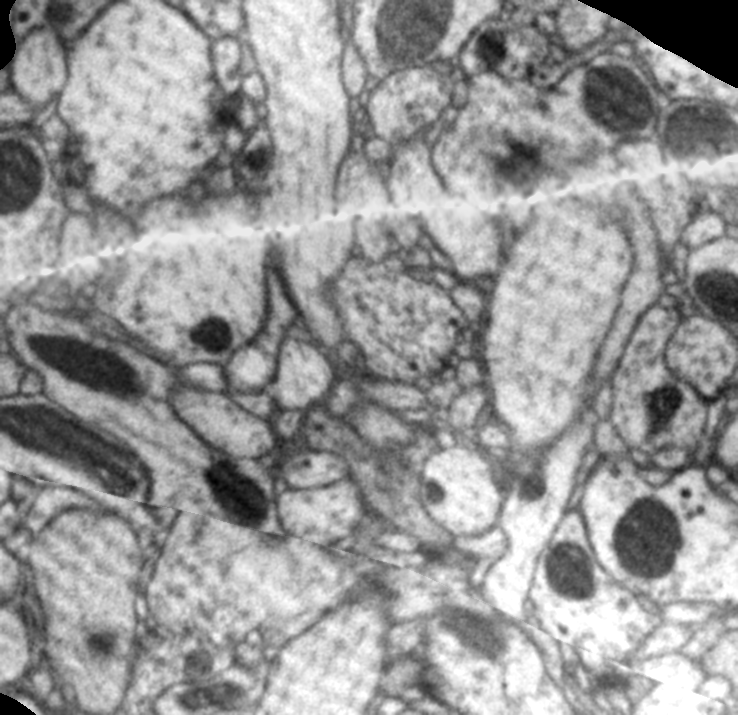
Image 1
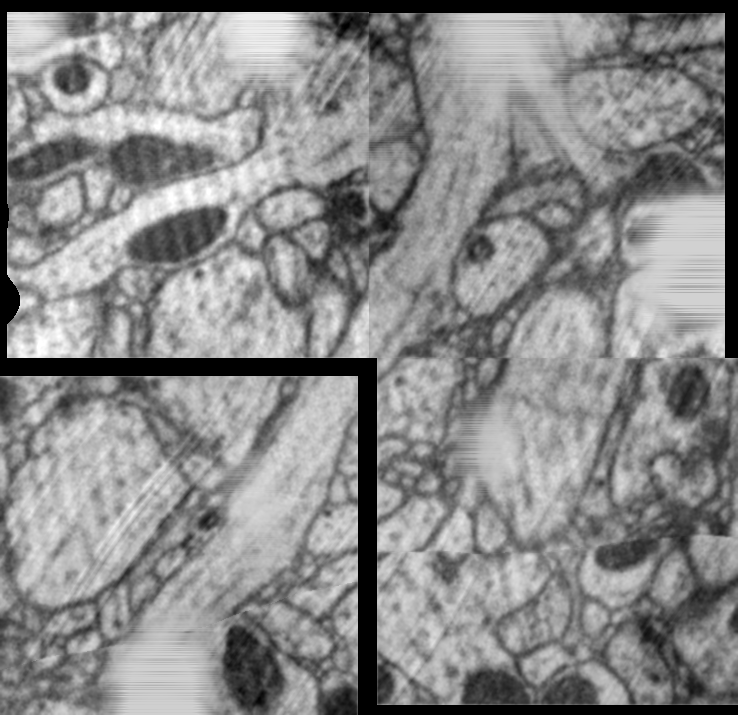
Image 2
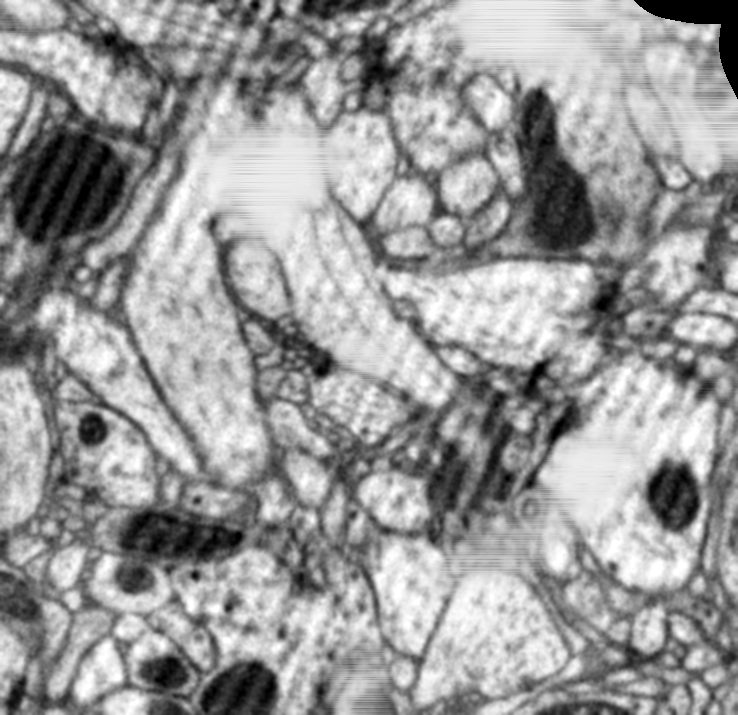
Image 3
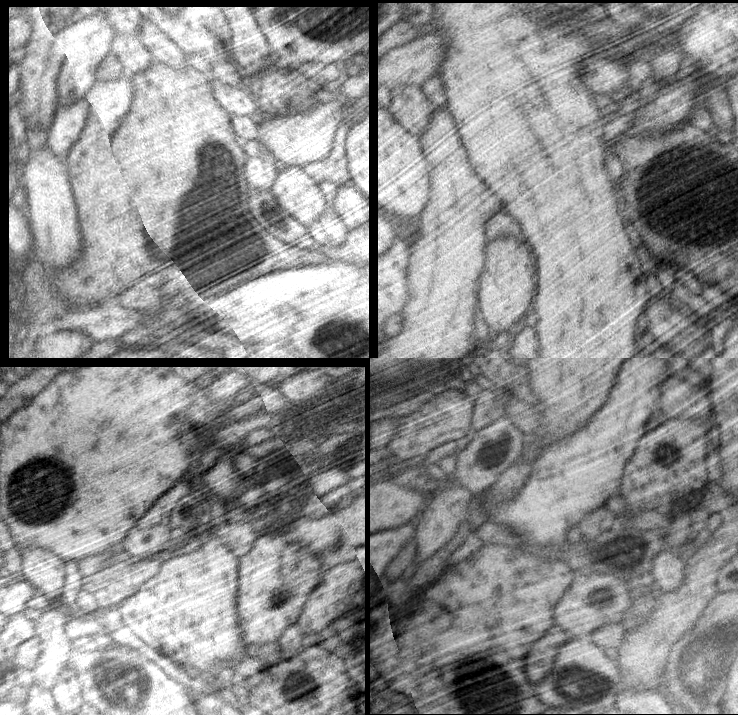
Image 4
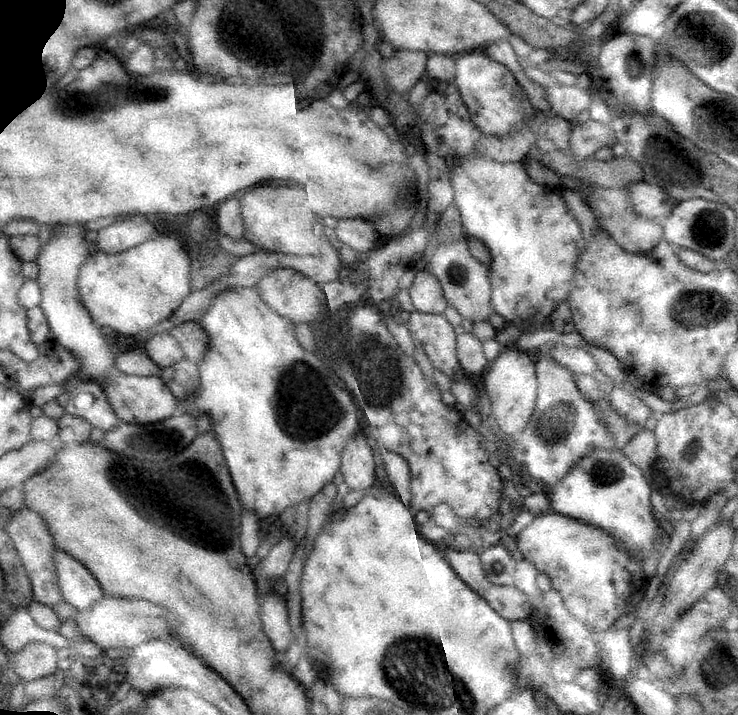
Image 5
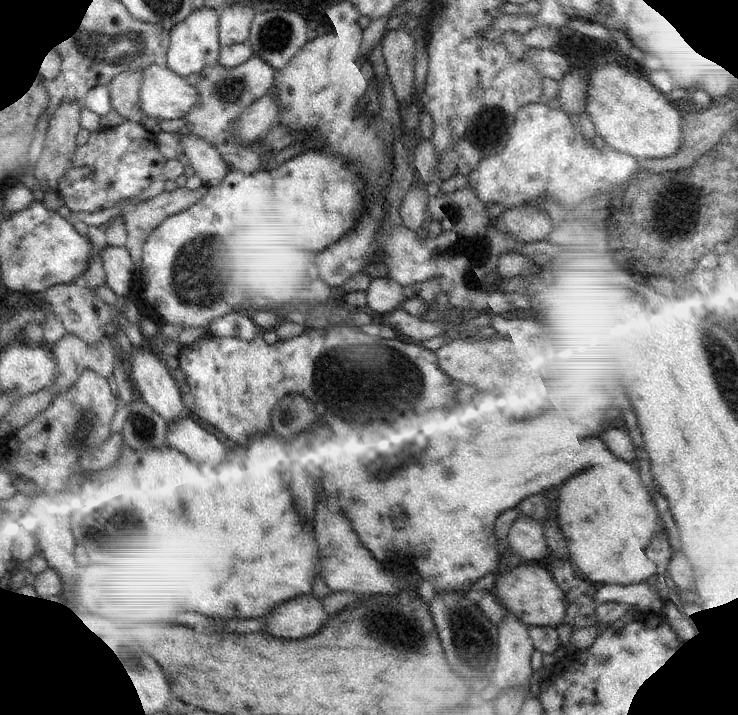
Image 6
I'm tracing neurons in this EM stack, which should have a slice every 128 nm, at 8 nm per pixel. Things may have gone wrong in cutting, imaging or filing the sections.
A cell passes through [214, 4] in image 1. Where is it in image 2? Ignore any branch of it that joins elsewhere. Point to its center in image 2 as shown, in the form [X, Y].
[67, 623]

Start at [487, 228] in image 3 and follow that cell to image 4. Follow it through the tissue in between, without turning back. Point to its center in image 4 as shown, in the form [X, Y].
[283, 226]

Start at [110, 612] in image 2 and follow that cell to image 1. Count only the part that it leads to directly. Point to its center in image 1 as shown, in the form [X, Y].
[227, 54]

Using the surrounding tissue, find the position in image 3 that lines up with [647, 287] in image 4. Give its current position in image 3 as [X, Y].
[105, 285]

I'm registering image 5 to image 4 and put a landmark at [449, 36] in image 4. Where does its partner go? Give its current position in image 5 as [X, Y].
[54, 187]

